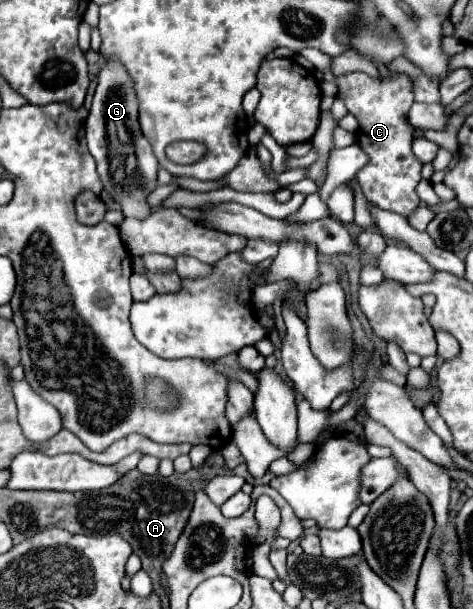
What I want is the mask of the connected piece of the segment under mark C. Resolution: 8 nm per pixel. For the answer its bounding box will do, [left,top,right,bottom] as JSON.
[300,48,421,218]

